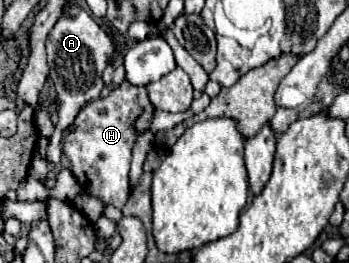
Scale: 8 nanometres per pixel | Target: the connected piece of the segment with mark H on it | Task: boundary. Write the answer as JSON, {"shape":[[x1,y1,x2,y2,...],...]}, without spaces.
{"shape":[[124,81,118,89,110,91,106,97,100,97,92,103,88,103,78,117,74,119,74,133,70,133,64,139,64,155,68,157,70,165,72,165,72,173,76,175,78,183,92,195,100,197,104,203,114,205,118,209,122,209,130,197,130,179,128,179,128,171,130,171,130,157,132,157,132,147,136,143,136,137,140,133,144,133,150,125,154,107,148,99,148,93,144,87,134,87,128,81]]}

